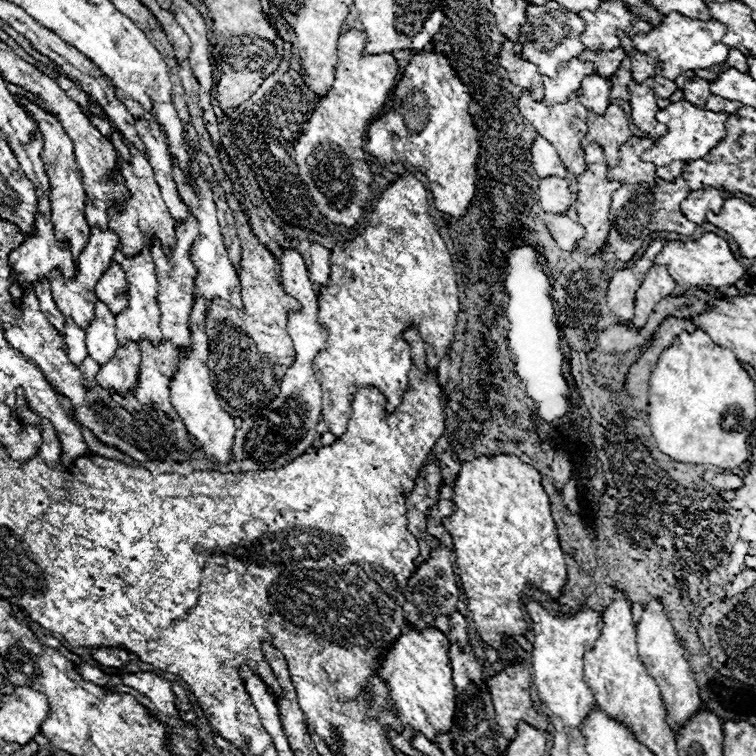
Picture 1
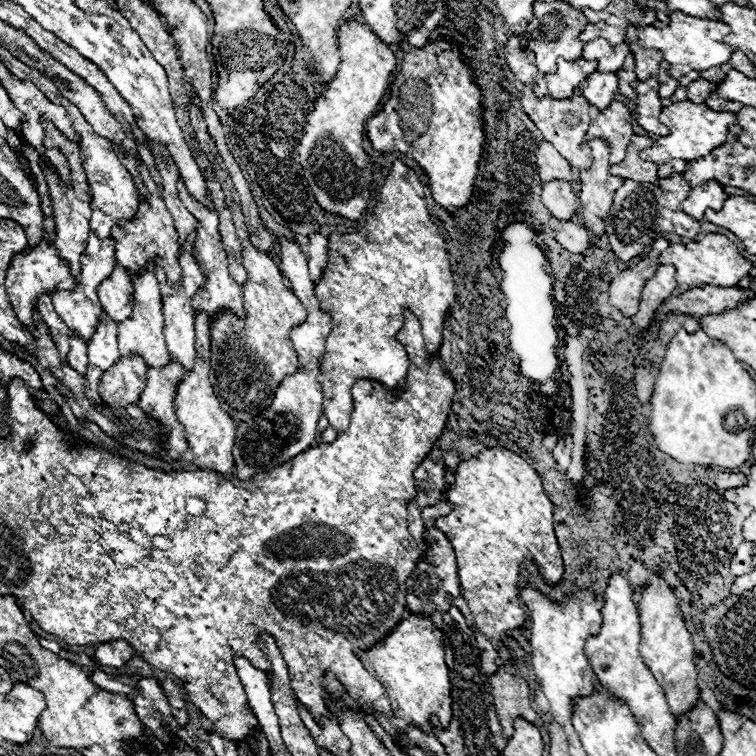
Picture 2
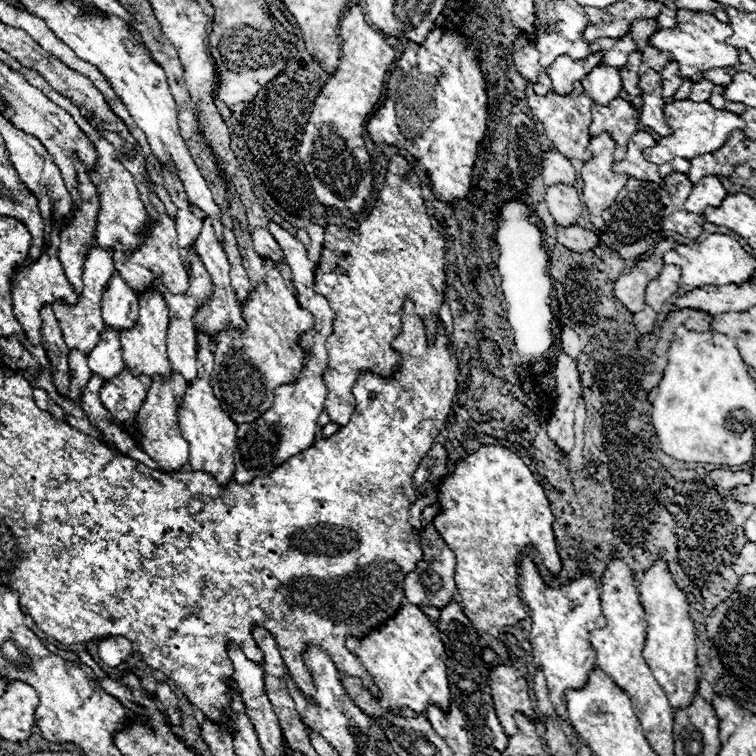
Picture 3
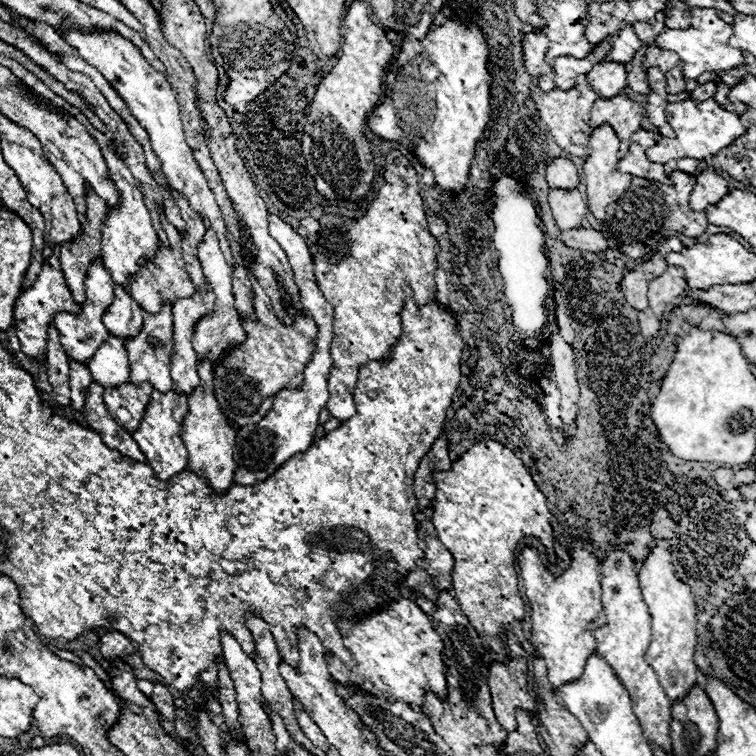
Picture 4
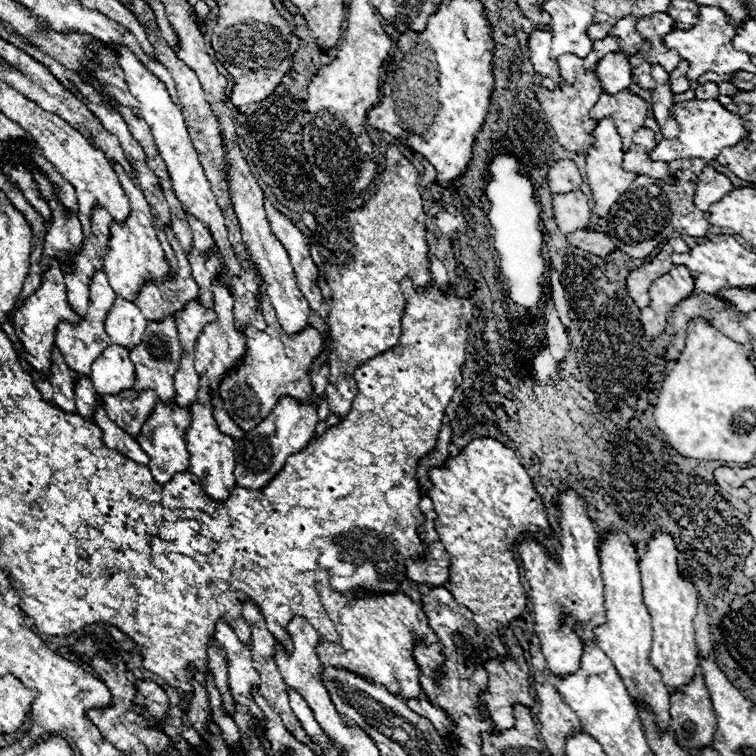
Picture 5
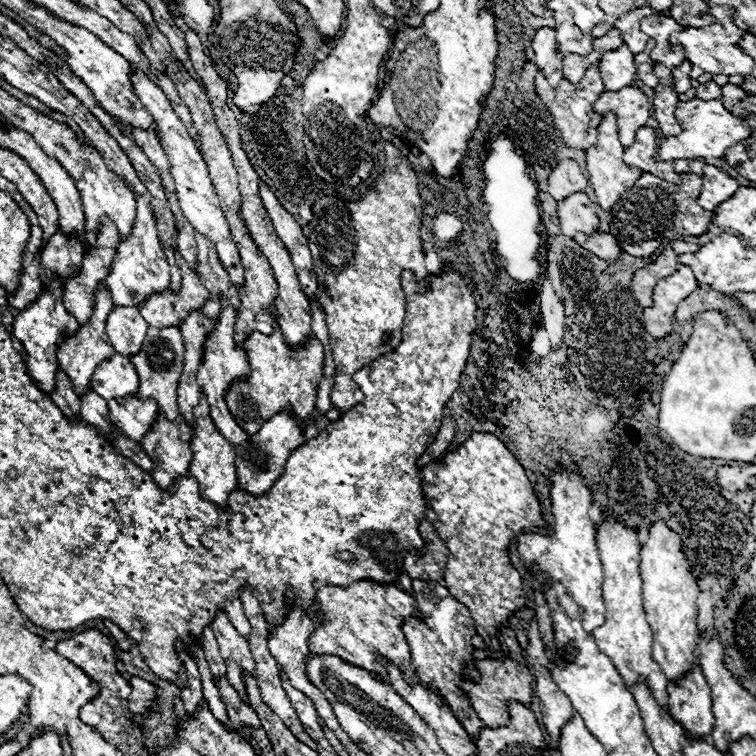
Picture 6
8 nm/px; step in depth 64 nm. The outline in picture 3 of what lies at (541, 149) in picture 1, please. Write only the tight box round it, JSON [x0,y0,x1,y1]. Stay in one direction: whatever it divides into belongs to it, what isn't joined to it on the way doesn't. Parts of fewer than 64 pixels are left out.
[542,150,576,186]

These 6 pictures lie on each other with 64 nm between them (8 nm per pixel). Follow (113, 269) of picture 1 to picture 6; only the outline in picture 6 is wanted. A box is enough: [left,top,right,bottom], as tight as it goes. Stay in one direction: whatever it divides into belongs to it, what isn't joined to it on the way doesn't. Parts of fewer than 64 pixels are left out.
[106,306,148,354]

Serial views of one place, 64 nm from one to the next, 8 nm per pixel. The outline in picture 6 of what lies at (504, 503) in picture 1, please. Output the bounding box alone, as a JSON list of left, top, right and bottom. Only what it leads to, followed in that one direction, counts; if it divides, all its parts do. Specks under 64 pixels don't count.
[422,432,546,642]

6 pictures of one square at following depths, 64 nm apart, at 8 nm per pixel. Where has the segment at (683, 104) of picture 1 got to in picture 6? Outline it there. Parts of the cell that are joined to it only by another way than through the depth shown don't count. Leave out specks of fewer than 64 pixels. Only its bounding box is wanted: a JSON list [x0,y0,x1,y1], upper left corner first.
[656,98,750,160]

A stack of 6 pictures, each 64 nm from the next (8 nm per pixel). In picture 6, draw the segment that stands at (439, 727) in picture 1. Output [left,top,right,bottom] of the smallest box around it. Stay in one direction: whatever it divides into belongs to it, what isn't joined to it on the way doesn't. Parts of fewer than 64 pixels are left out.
[310,580,420,684]

